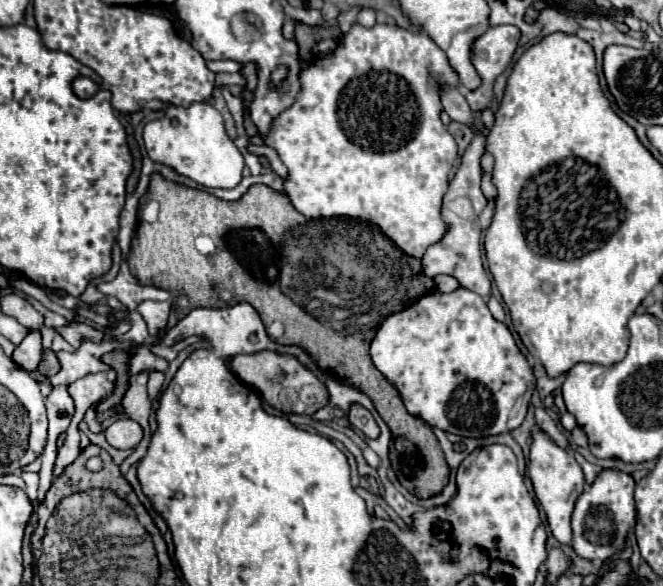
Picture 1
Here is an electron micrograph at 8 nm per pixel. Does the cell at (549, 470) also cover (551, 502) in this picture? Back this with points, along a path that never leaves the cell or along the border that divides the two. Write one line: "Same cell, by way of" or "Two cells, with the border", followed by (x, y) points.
Same cell, by way of (552, 486)

